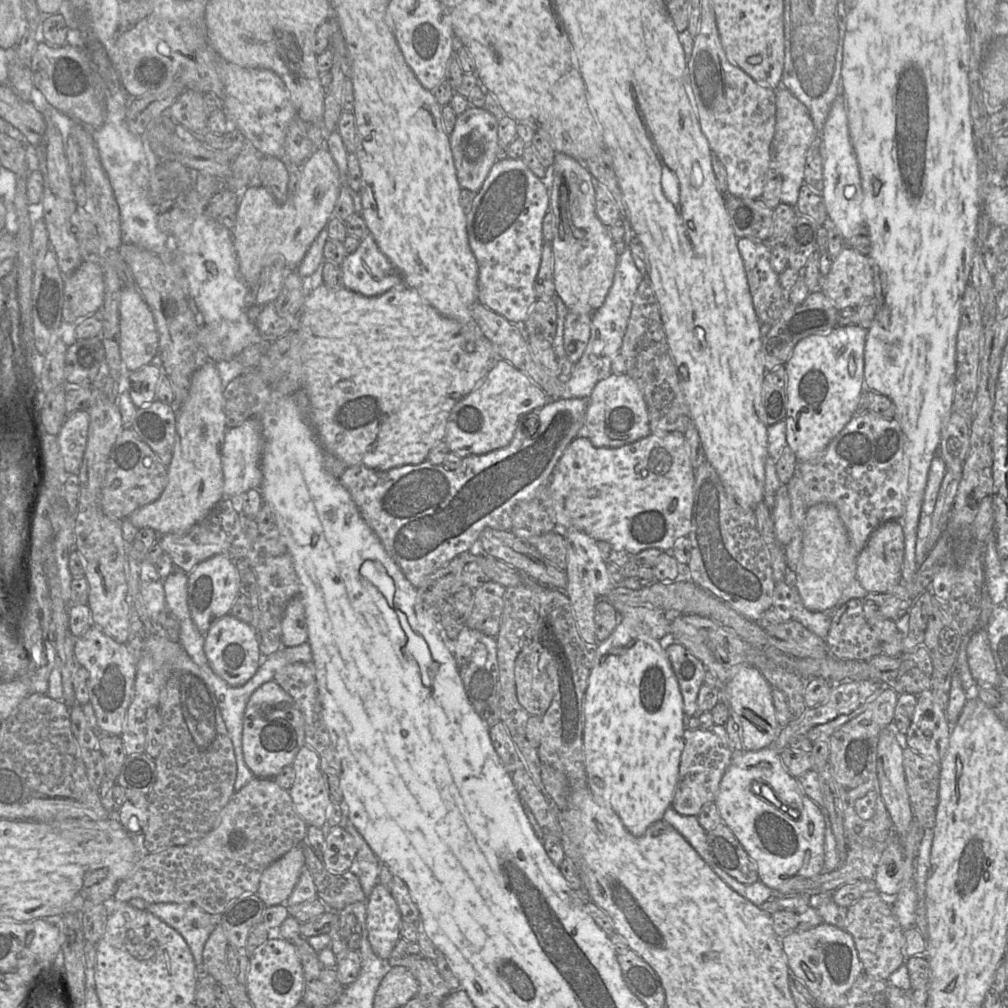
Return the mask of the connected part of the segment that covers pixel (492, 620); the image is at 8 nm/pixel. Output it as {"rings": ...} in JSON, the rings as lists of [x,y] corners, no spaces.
{"rings":[[[492,580],[477,587],[466,626],[496,638],[501,627],[505,592],[505,586]]]}

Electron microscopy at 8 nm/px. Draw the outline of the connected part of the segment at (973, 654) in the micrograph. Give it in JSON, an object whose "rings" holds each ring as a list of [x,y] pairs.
{"rings":[[[978,628],[969,636],[967,660],[977,686],[998,688],[999,675],[986,628]]]}

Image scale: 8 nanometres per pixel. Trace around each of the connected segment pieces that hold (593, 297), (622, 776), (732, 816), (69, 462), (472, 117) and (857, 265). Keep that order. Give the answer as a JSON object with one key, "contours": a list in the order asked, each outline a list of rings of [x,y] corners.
{"contours":[[[[556,153],[550,170],[549,190],[549,210],[555,217],[551,241],[555,295],[562,299],[569,311],[593,314],[605,301],[618,262],[615,242],[595,212],[596,182],[582,162]]],[[[622,619],[611,635],[605,641],[598,643],[595,651],[584,703],[583,752],[587,786],[597,799],[618,816],[630,834],[641,836],[651,825],[662,820],[664,812],[671,806],[674,797],[681,753],[684,748],[683,698],[665,649],[661,646],[659,640],[642,633],[638,623],[633,619]]],[[[772,745],[758,751],[743,750],[741,754],[734,755],[721,779],[715,804],[724,824],[756,863],[759,880],[769,888],[778,891],[790,878],[810,878],[823,871],[826,826],[823,810],[803,792],[797,778],[785,769],[780,753]]],[[[77,410],[69,414],[57,435],[65,470],[78,474],[87,445],[89,413]]],[[[469,106],[457,116],[455,127],[449,135],[449,142],[461,188],[477,193],[497,161],[499,118],[489,113],[484,107],[473,106]]],[[[844,245],[819,289],[839,310],[873,299],[876,285],[870,258]]]]}

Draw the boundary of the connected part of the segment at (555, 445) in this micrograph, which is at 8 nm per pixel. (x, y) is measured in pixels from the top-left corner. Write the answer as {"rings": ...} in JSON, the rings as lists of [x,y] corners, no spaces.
{"rings":[[[572,397],[548,401],[543,407],[519,417],[514,437],[508,446],[462,458],[460,466],[455,470],[448,470],[442,464],[433,464],[429,460],[388,470],[354,465],[344,470],[339,481],[349,492],[362,519],[378,537],[388,555],[417,588],[423,585],[427,576],[454,557],[475,548],[485,528],[511,530],[516,505],[532,499],[537,489],[550,481],[563,452],[584,429],[587,403],[587,399]]]}

